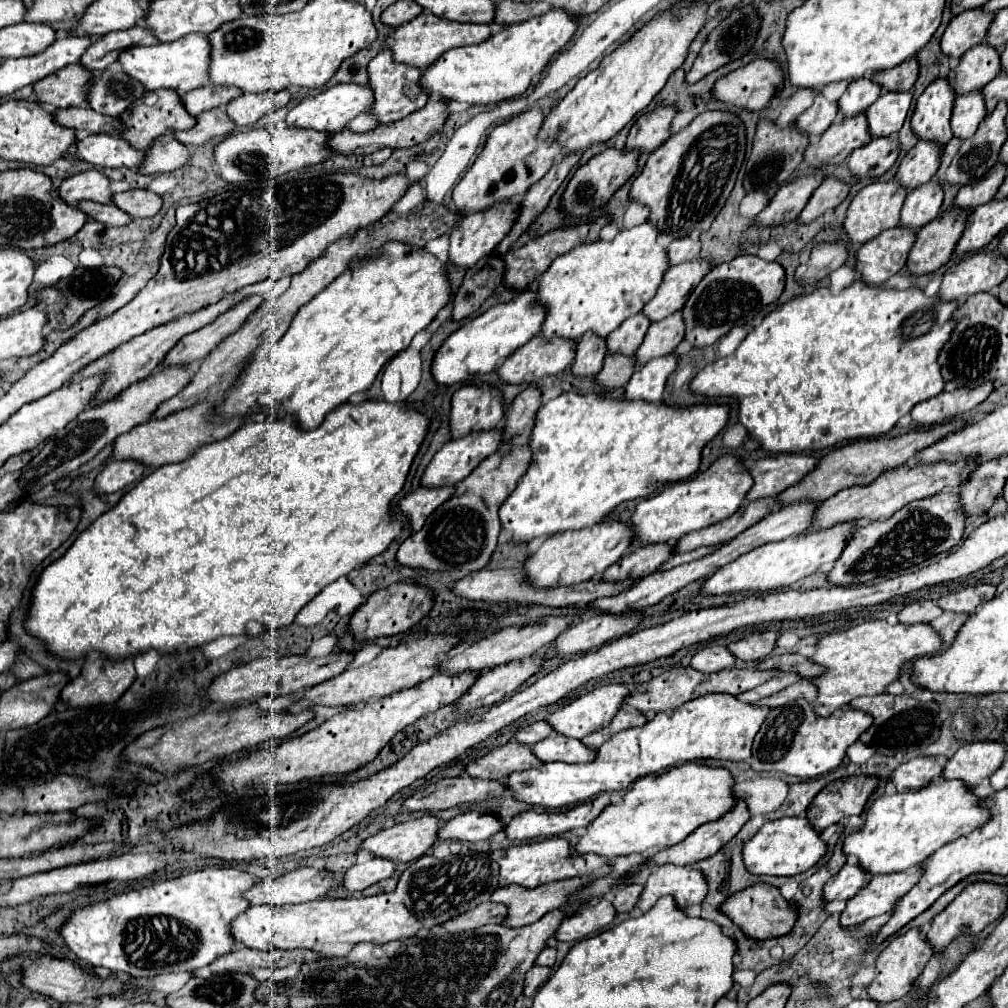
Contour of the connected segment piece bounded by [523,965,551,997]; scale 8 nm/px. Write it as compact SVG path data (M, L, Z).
M535 965L533 969L529 969L527 977L525 977L525 989L523 989L523 993L527 997L533 997L535 991L549 979L549 973L551 973L551 969L549 967L541 967L541 965Z

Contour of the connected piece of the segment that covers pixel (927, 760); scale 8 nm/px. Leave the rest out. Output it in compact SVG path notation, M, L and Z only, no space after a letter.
M915 757L891 773L891 781L895 783L897 791L903 793L907 789L921 789L931 781L941 779L941 767L937 757Z

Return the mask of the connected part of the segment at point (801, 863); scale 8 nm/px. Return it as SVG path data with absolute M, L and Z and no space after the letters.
M781 817L765 823L757 835L745 843L743 861L755 875L797 875L817 865L825 853L827 843L821 839L821 833L811 827L807 817Z

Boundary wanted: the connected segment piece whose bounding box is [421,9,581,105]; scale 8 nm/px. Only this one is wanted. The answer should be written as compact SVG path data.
M553 9L541 17L527 19L525 23L513 23L497 29L495 35L479 45L457 47L443 53L429 69L423 71L421 85L427 93L441 93L445 101L493 105L519 97L527 91L531 79L539 75L547 63L571 41L579 23L581 15L569 15L569 11Z

